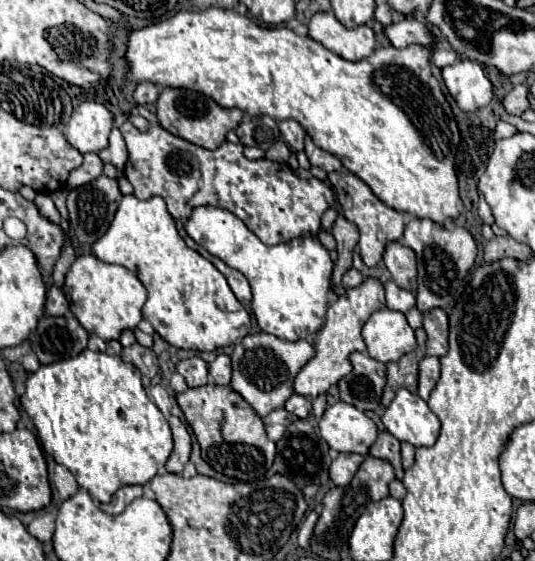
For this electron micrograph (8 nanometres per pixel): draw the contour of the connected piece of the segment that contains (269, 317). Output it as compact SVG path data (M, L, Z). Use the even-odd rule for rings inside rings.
M213 205L195 207L185 223L185 231L201 247L205 245L211 255L223 259L229 267L241 271L247 277L253 289L251 309L253 313L257 311L255 319L265 333L285 341L311 341L317 337L329 307L333 261L329 251L313 233L285 243L265 245L237 215Z

